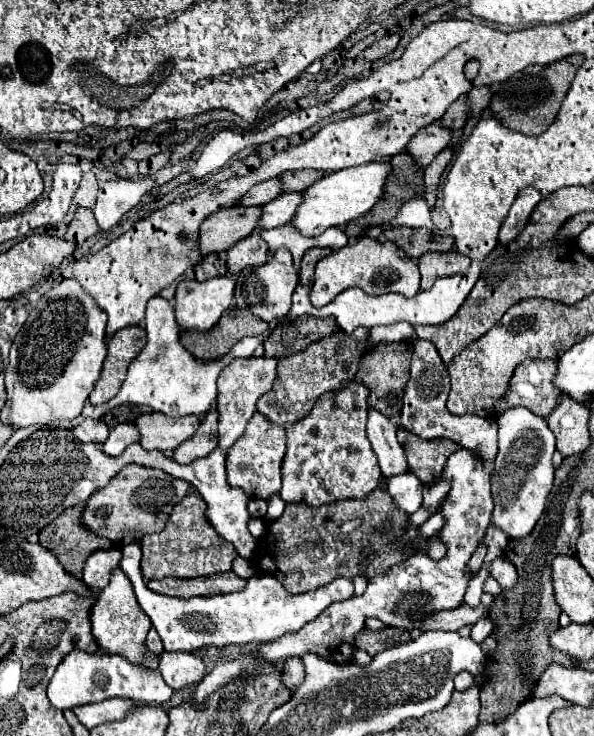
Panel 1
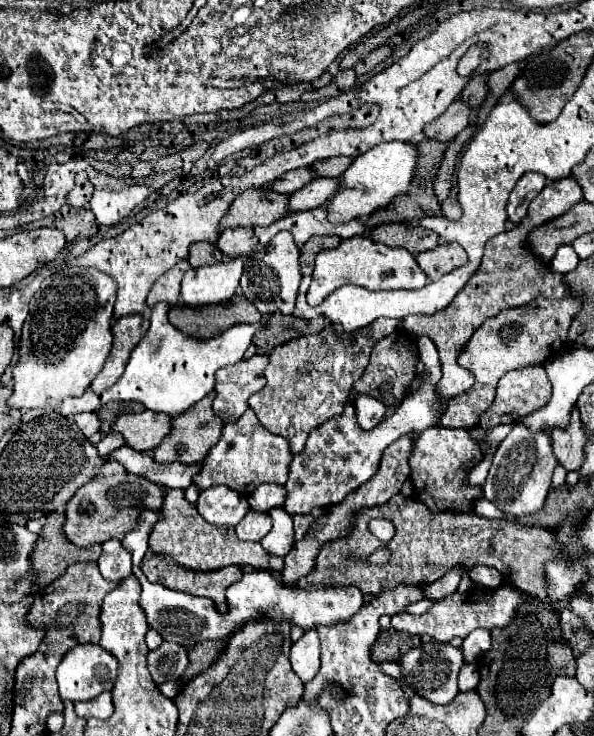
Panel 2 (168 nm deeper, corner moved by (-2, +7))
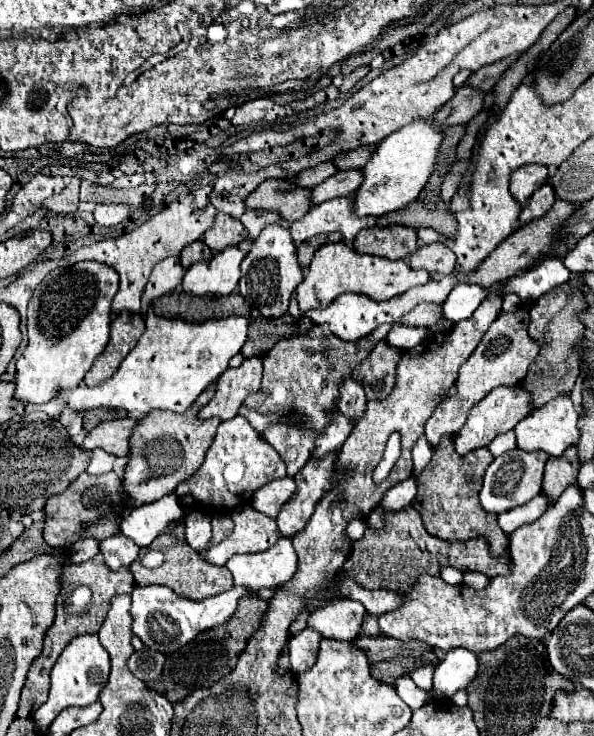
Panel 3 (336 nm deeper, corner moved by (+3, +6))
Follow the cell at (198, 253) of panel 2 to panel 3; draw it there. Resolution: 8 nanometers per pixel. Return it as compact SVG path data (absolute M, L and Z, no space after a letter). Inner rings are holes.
M198 240L198 242L192 242L192 244L184 246L184 250L180 252L180 262L182 262L184 268L188 268L196 262L208 262L212 256L214 256L212 250L202 240Z

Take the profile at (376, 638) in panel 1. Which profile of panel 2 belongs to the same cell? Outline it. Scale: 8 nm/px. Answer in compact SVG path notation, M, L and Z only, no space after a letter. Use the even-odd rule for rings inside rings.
M385 631L381 633L381 637L377 639L377 643L373 645L373 661L375 663L395 663L401 661L401 657L411 651L413 647L419 647L421 639L417 635L407 635L407 633L399 633L399 631Z

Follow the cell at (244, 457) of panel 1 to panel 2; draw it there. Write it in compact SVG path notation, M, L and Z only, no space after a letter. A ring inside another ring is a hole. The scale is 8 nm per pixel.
M247 409L237 421L225 423L225 427L221 431L221 439L217 441L217 445L211 447L199 473L193 477L193 483L201 491L209 489L213 485L227 485L229 489L247 497L261 483L285 485L289 463L291 463L291 453L289 453L287 439L269 433L257 421L253 409Z

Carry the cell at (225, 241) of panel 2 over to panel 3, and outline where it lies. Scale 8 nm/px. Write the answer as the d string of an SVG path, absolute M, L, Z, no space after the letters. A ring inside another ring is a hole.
M218 214L216 224L204 234L204 242L212 252L214 250L222 252L228 246L238 246L246 238L248 238L248 230L242 226L242 222L226 214Z

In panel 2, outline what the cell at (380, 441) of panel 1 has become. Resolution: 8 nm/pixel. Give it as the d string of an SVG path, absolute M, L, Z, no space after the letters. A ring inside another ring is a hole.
M355 395L353 407L355 407L355 417L357 417L357 423L361 425L361 429L373 429L377 423L383 421L385 407L383 407L383 403L375 401L373 397Z

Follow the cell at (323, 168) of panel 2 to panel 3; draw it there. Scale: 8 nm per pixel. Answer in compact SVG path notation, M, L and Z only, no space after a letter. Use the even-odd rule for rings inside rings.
M362 146L362 148L350 150L350 152L342 152L332 160L332 164L336 166L336 170L360 170L368 162L372 150L374 148Z

